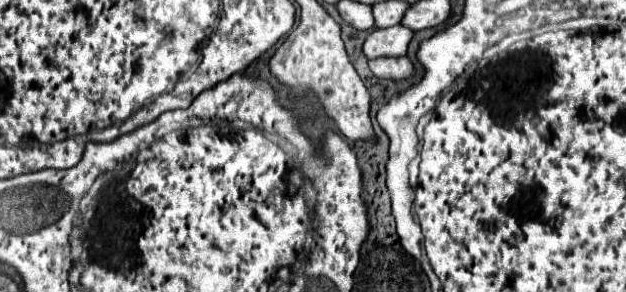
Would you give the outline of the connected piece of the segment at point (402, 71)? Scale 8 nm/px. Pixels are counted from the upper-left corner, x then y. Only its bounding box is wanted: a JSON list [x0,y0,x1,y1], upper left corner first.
[369,56,415,80]

